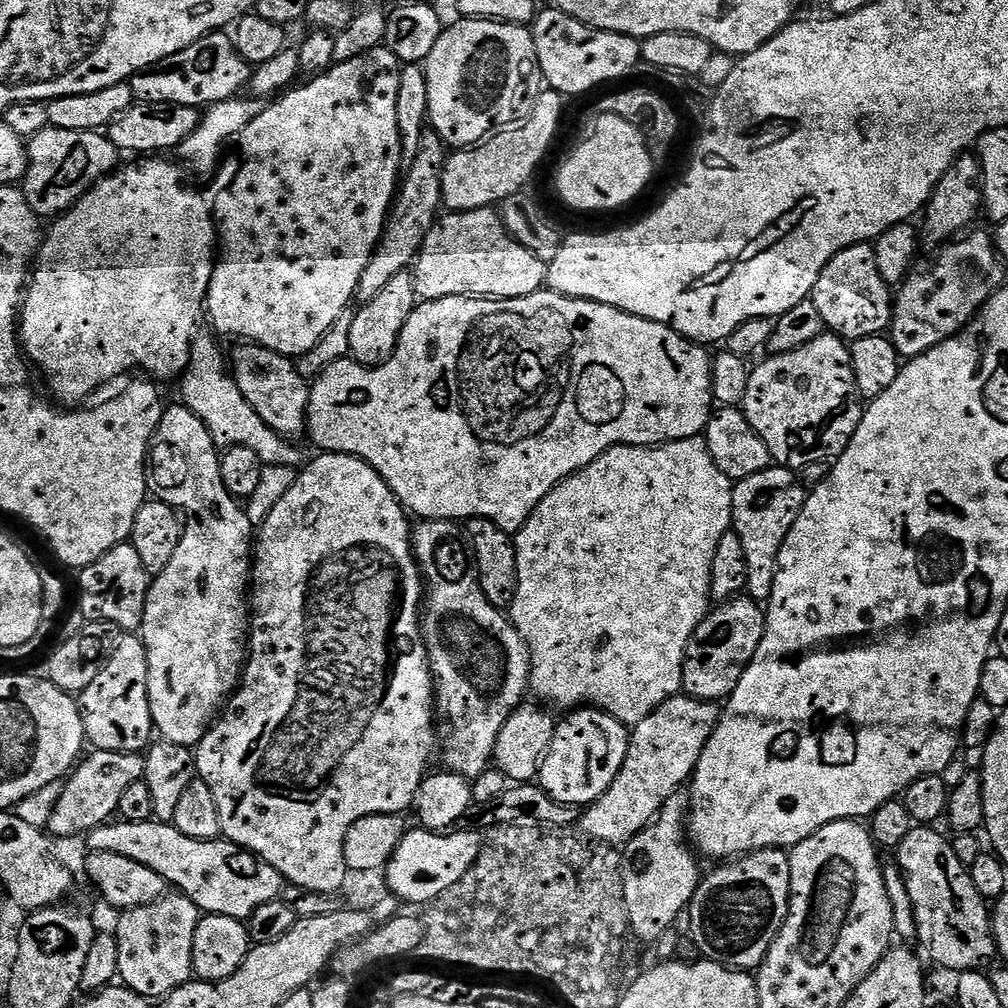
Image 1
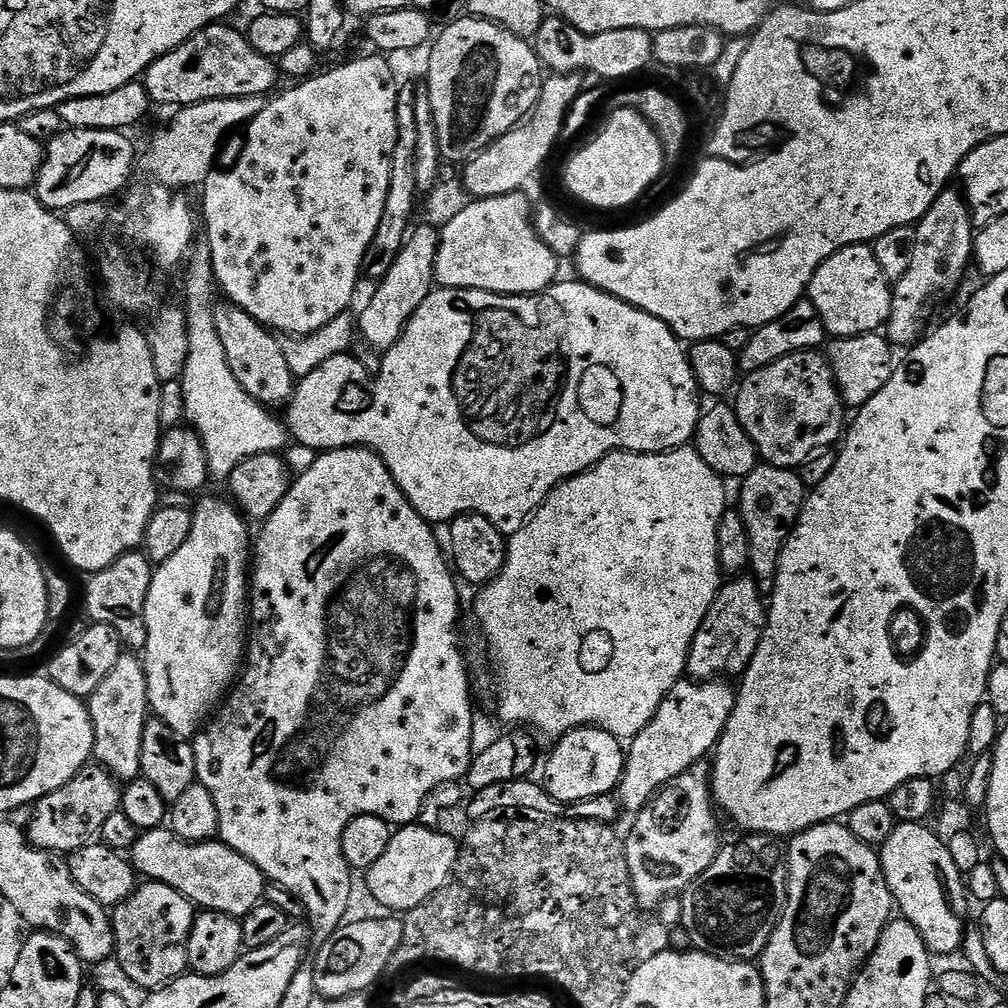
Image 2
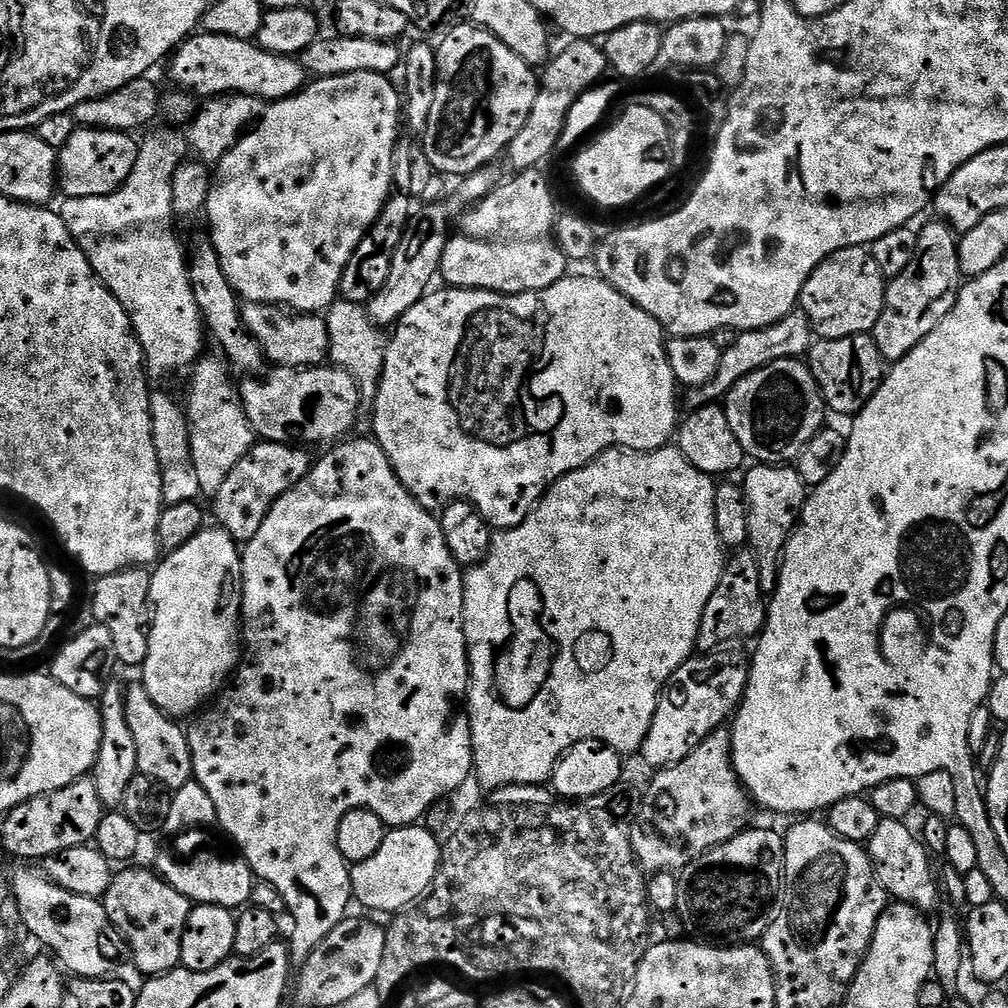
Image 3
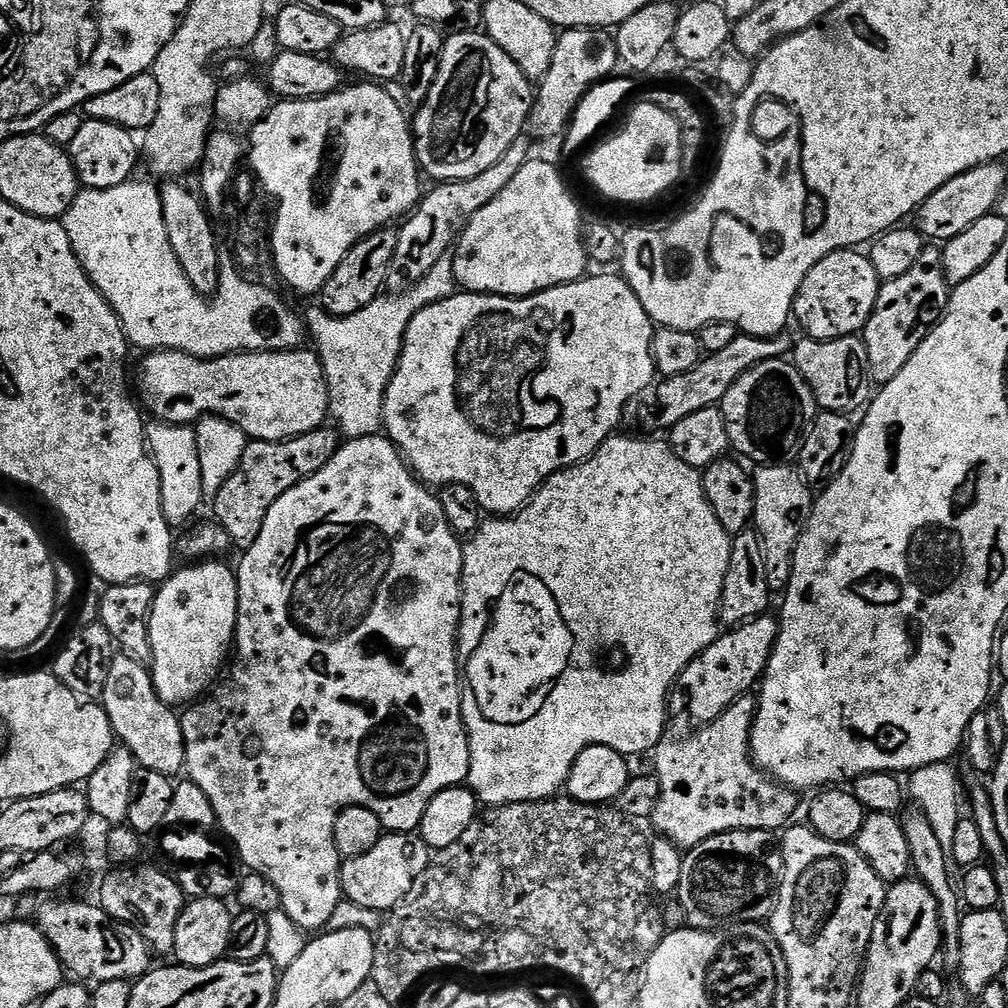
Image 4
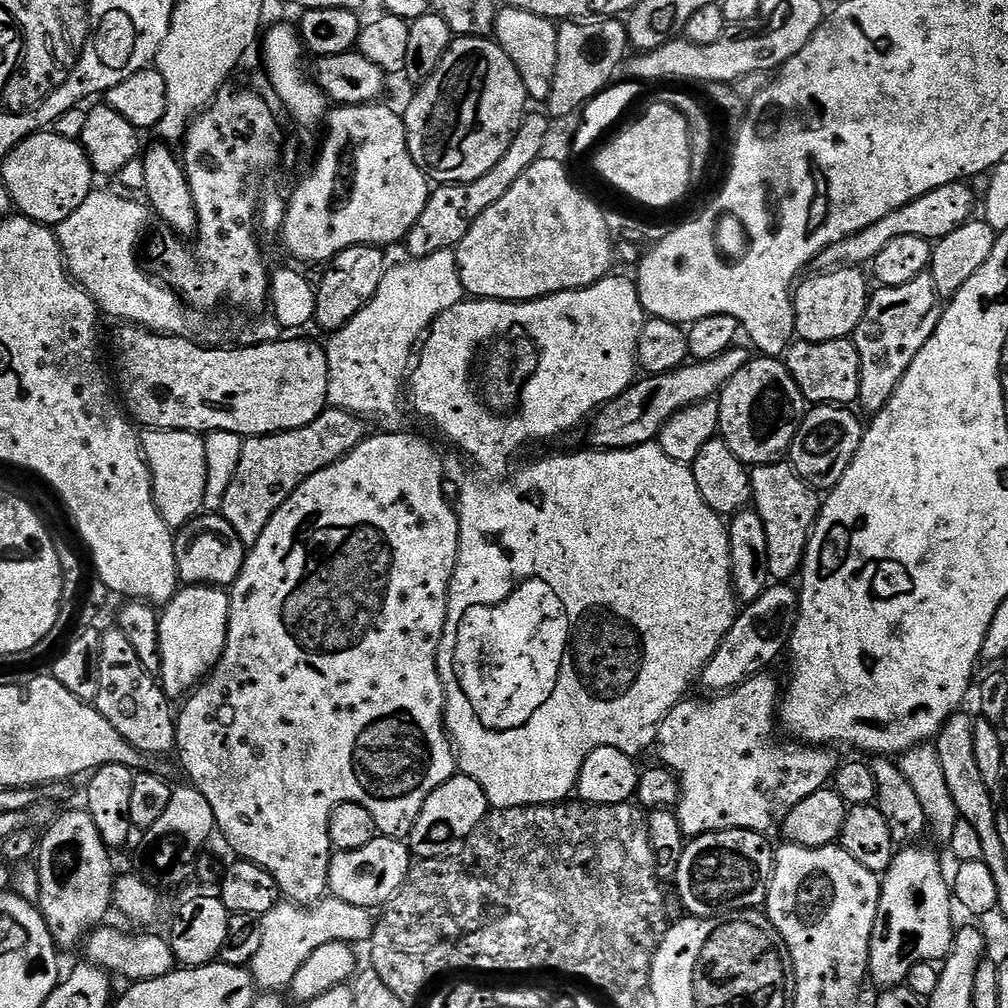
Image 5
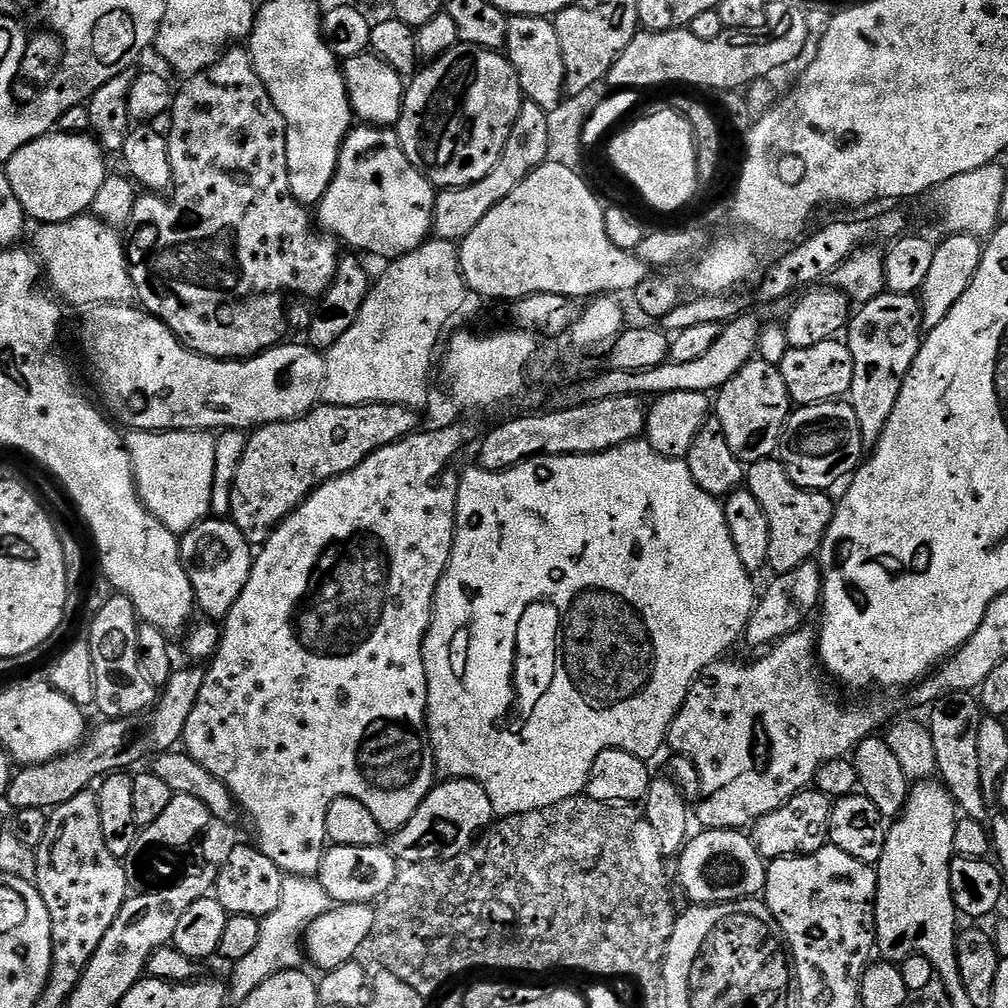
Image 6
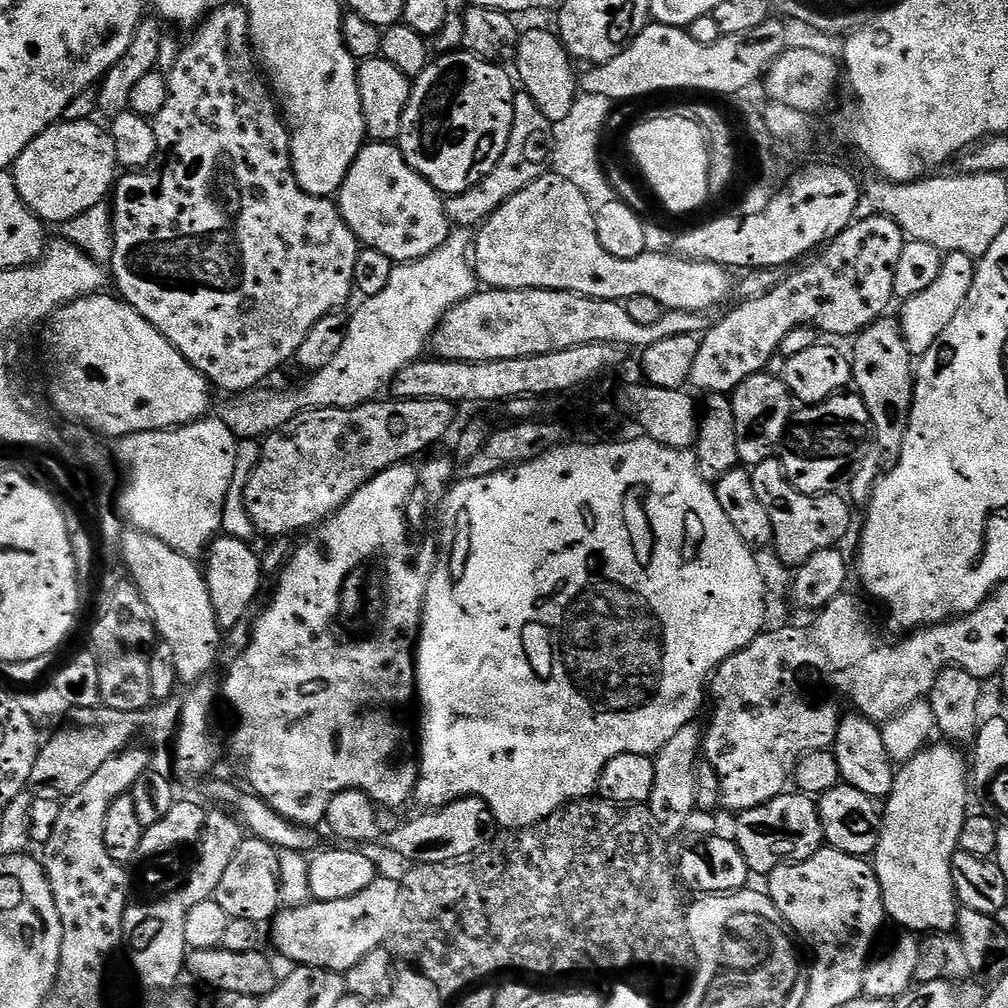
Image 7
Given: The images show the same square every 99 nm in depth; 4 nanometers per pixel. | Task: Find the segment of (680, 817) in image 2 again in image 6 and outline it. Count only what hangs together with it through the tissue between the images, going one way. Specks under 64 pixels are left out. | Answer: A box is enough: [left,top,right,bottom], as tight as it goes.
[667,627,893,830]

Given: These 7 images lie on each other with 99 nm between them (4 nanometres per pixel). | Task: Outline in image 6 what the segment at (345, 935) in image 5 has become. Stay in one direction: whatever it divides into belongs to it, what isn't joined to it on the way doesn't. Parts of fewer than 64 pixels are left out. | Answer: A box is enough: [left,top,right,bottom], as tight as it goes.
[226,875,334,1006]

